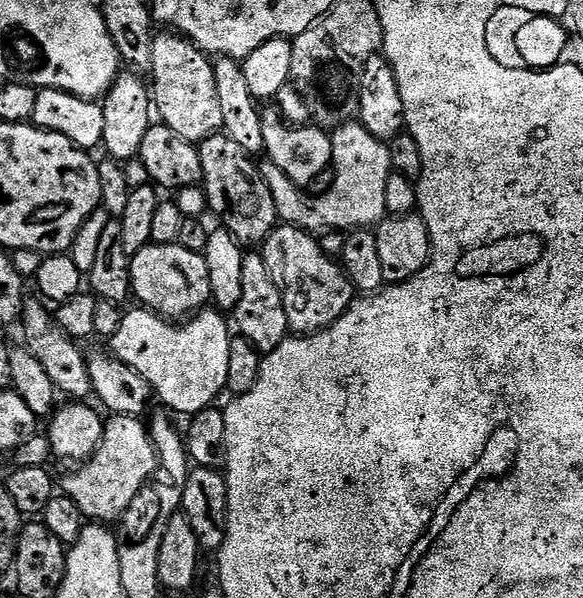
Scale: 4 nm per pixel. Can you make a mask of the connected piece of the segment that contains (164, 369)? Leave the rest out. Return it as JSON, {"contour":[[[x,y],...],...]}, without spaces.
{"contour":[[[135,308],[120,319],[118,332],[111,335],[111,353],[122,360],[134,372],[138,372],[151,384],[155,397],[160,398],[169,411],[177,415],[195,415],[211,407],[220,393],[225,393],[230,376],[230,348],[234,335],[228,331],[228,322],[223,313],[215,308],[205,308],[183,324],[173,324],[154,310]]]}

